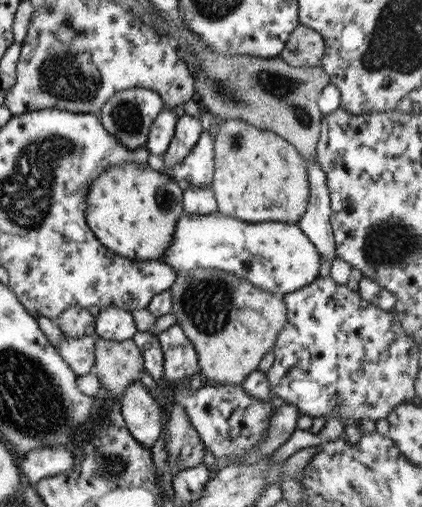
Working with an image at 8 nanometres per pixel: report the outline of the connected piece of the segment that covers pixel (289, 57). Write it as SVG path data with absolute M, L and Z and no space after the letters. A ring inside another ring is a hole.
M299 23L277 56L294 67L317 67L325 50L319 32Z

